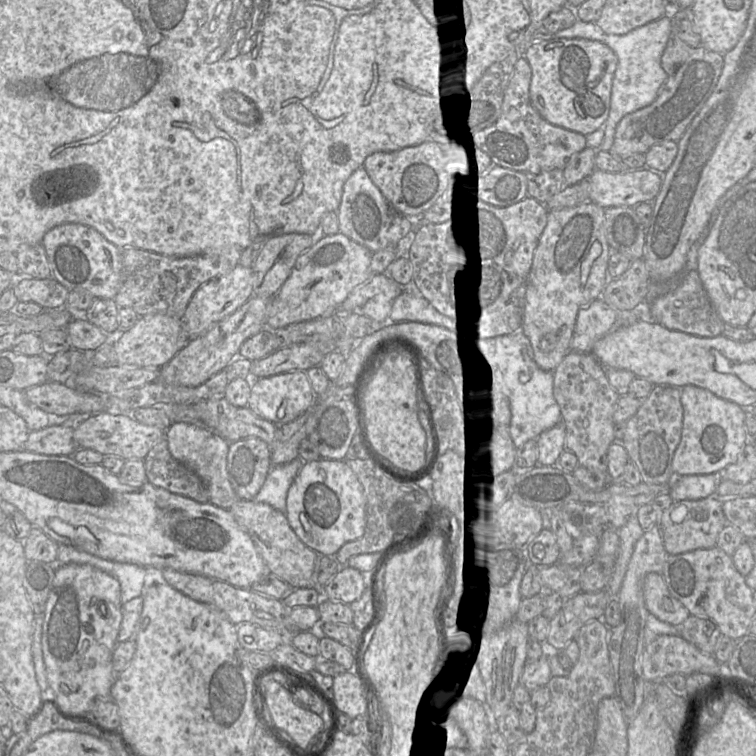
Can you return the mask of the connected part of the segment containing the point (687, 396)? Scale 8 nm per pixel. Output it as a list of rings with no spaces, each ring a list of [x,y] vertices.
[[[694,385],[681,388],[683,422],[680,442],[672,459],[675,476],[704,475],[721,472],[734,463],[750,440],[745,423],[745,409],[722,399],[707,389]]]

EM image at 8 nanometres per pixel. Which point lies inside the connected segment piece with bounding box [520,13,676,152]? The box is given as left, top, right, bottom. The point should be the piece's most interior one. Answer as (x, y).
(639, 75)

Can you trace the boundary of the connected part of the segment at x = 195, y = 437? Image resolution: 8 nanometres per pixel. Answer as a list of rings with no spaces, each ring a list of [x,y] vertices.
[[[172,422],[165,432],[168,449],[172,457],[197,474],[209,491],[209,502],[217,507],[229,509],[239,500],[229,480],[227,456],[230,443],[202,424]]]

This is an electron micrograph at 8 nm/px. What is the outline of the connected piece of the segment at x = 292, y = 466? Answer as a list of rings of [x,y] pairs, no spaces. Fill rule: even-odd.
[[[297,457],[289,463],[272,466],[254,500],[268,504],[286,515],[287,493],[303,464],[304,461]]]

